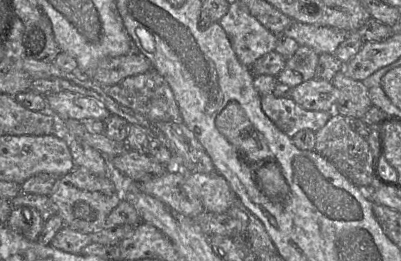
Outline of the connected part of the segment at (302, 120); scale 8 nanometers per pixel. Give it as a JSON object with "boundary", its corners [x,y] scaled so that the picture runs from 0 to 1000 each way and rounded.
{"boundary":[[[681,356],[651,368],[651,414],[691,490],[721,529],[756,494],[793,502],[830,433],[761,421],[726,375],[688,372]]]}

